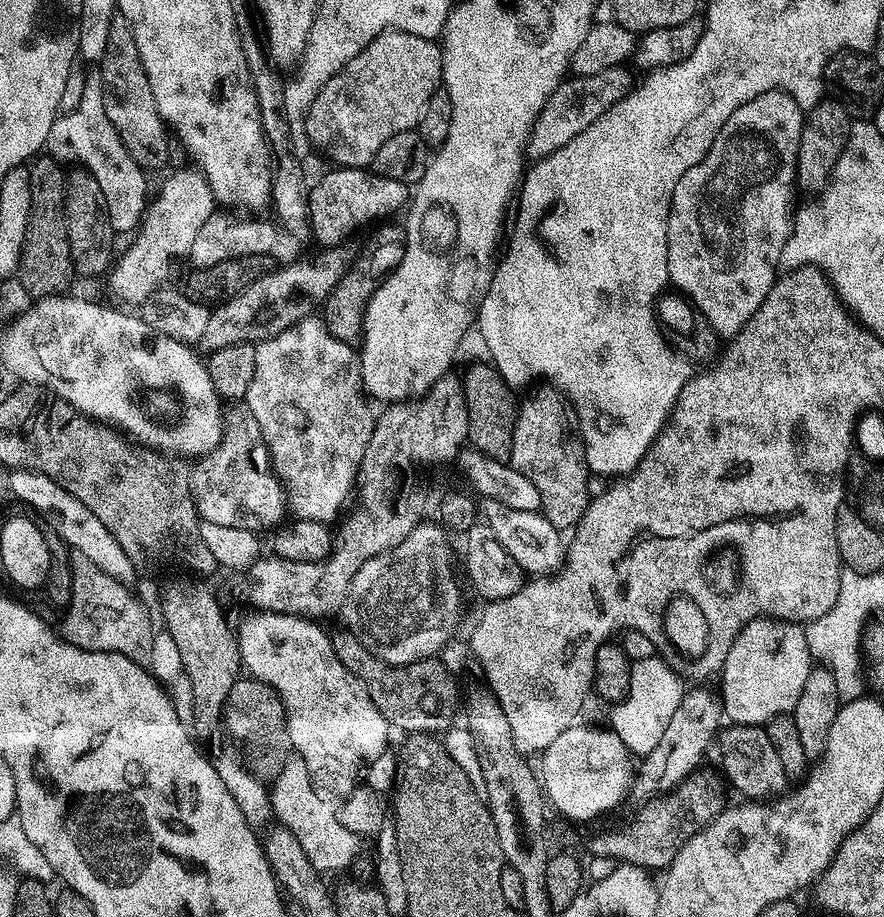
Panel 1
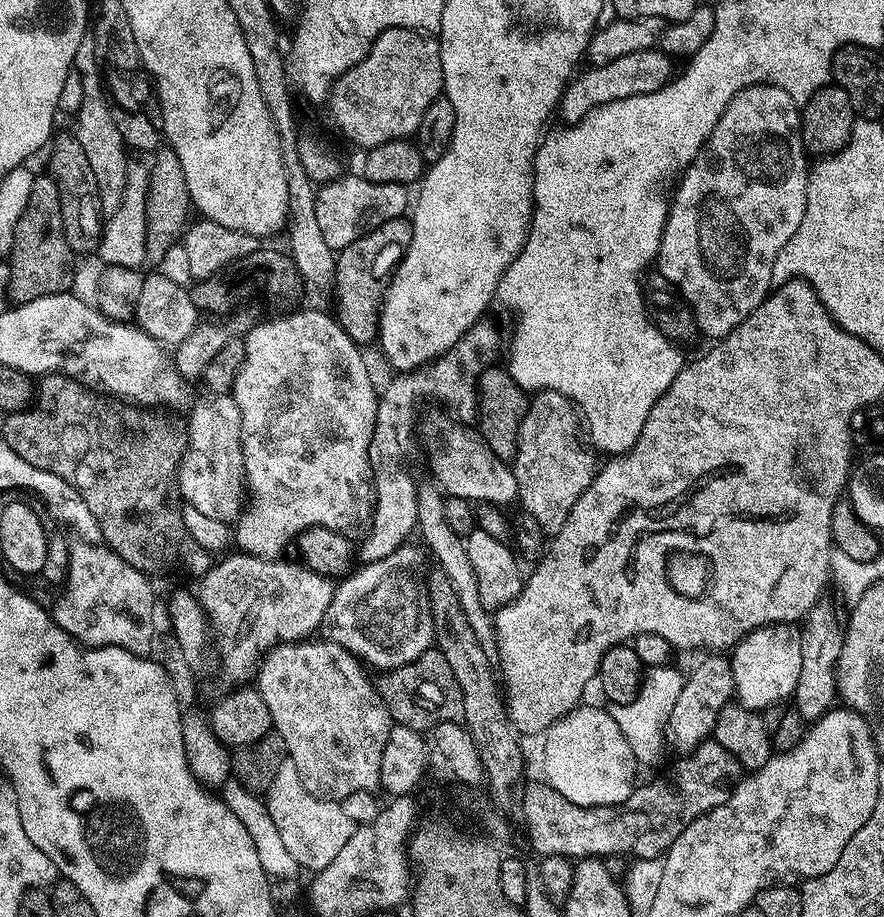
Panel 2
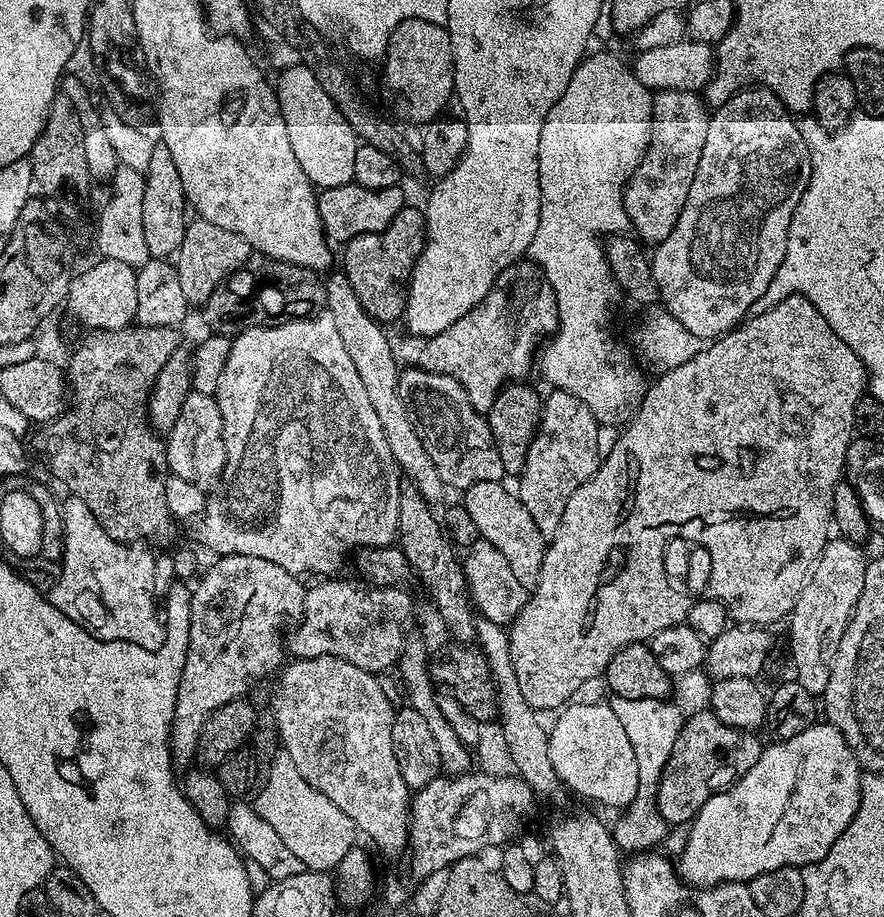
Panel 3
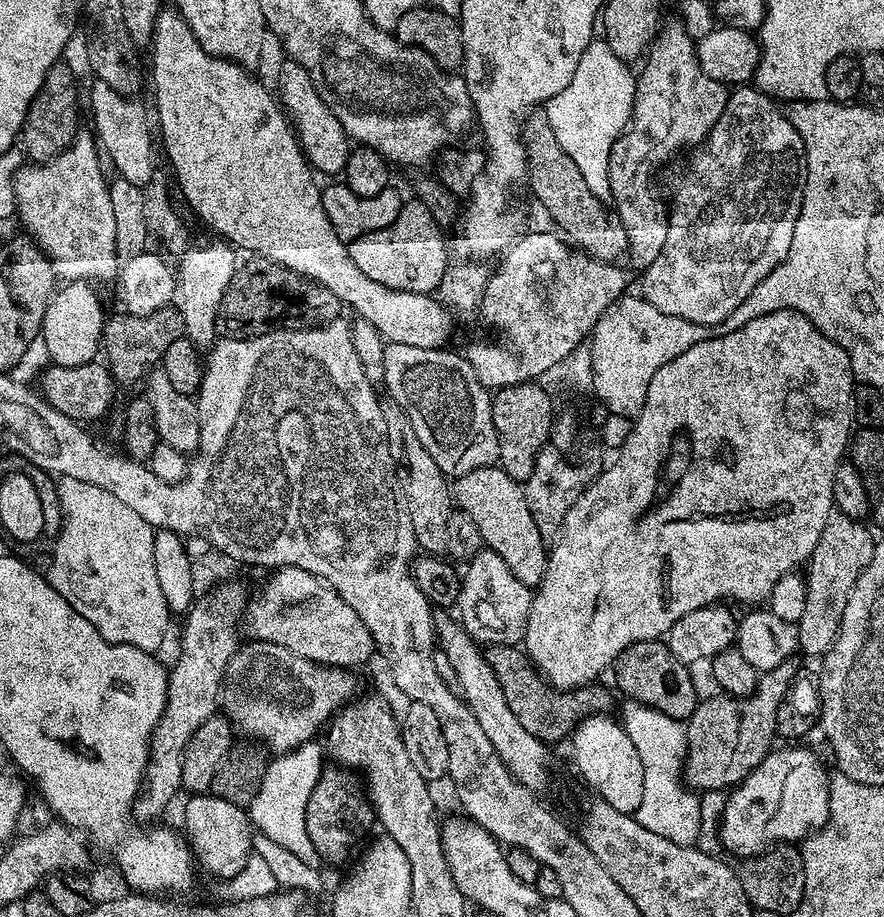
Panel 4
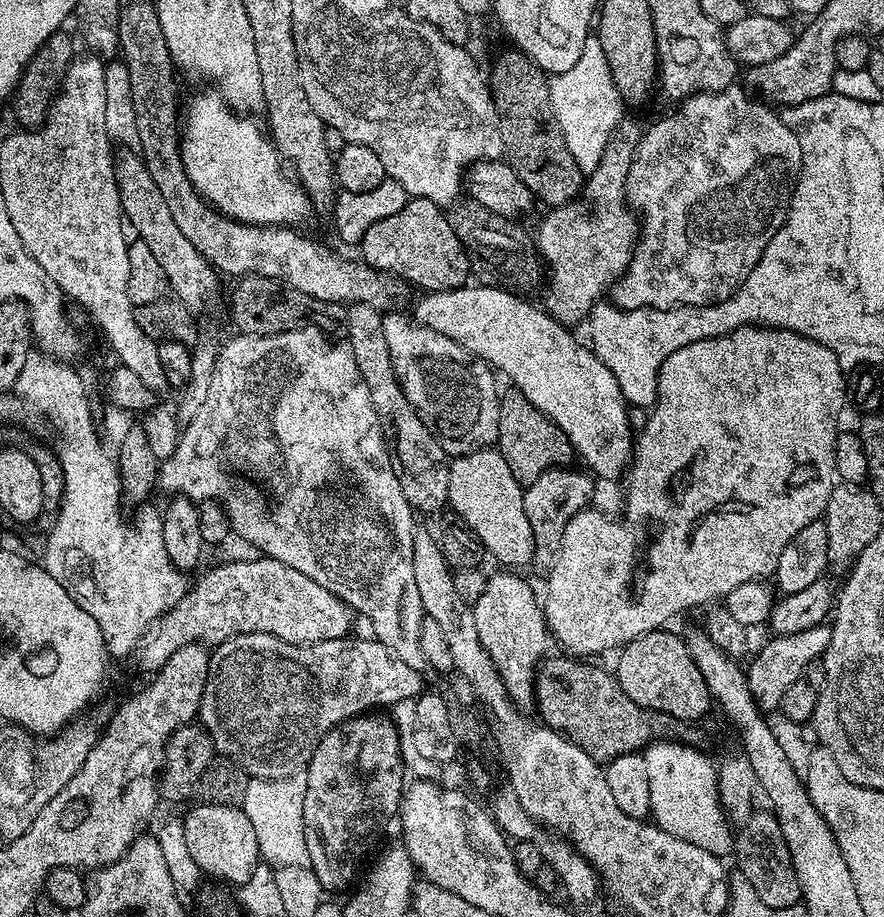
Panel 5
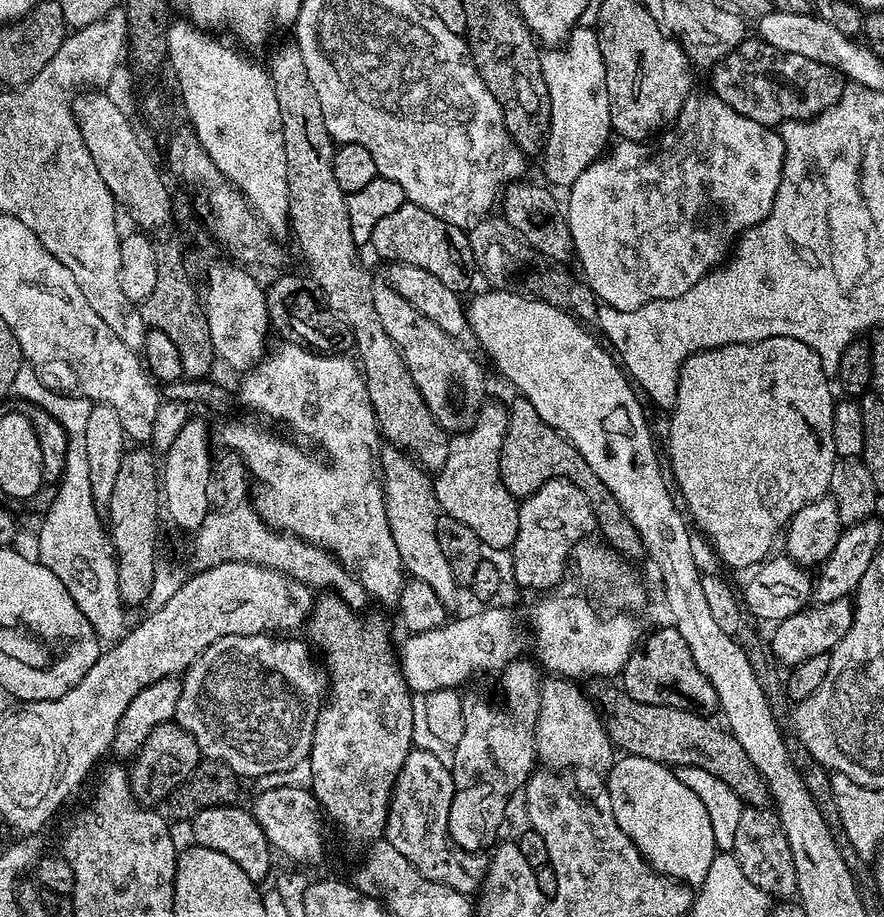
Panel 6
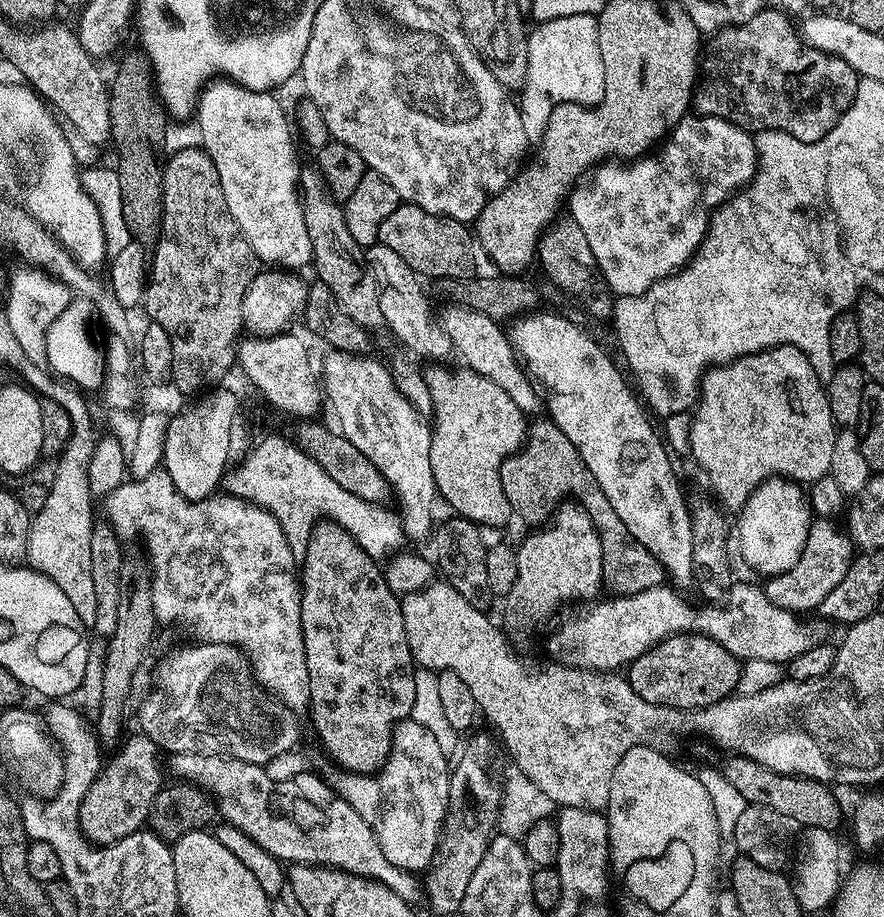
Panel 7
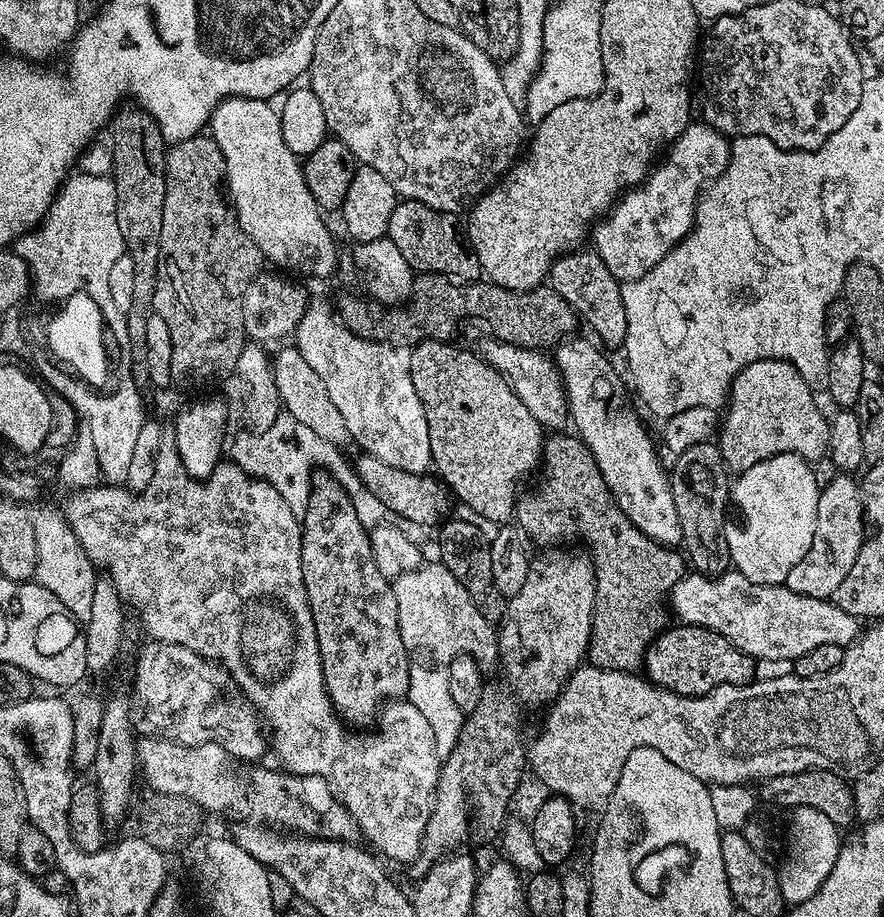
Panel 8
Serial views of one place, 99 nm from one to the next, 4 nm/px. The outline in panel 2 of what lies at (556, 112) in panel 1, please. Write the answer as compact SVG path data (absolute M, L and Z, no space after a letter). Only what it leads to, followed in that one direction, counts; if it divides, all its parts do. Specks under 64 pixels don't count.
M653 50L638 54L625 54L622 58L614 58L614 62L589 67L587 69L589 72L582 73L581 71L565 88L558 105L559 115L564 115L565 121L569 123L576 123L599 104L609 104L614 100L657 92L659 88L664 88L668 81L673 79L672 63L674 63L673 57L667 52Z

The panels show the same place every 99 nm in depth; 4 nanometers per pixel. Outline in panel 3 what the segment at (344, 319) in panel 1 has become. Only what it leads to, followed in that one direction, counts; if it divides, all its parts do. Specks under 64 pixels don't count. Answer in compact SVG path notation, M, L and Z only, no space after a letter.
M406 206L386 226L386 230L374 234L362 234L343 245L344 277L354 286L354 294L358 294L358 302L362 302L365 312L369 312L375 320L389 322L398 320L404 315L404 305L408 295L408 282L412 278L412 267L416 259L424 253L424 240L428 237L426 216L412 206Z

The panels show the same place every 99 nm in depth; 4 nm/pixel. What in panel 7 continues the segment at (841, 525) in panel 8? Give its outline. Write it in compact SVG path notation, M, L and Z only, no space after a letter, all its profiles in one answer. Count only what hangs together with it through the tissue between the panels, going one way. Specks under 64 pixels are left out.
M824 520L811 525L805 546L797 564L786 573L769 576L763 581L762 587L766 598L786 612L805 614L811 610L819 609L822 598L842 582L848 573L848 565L854 559L854 545L843 531L834 526L835 523Z

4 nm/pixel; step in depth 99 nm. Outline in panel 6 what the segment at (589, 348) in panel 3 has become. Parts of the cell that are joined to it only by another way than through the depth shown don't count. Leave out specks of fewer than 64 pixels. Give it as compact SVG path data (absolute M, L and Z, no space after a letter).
M577 26L568 34L562 46L541 51L542 74L548 87L550 105L550 131L546 148L552 151L556 163L556 176L570 182L586 170L609 147L612 131L610 94L606 90L606 66L598 46L595 27Z

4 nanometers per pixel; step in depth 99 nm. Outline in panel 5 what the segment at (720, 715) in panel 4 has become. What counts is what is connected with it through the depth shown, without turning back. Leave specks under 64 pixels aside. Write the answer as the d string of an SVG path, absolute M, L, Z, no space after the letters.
M823 623L811 626L808 630L802 630L801 633L773 635L771 637L773 640L766 641L757 650L756 657L754 652L746 664L748 689L752 691L752 697L765 713L771 714L779 709L782 694L786 694L786 689L792 683L798 682L798 678L808 669L808 665L817 663L823 657L824 651L830 646L831 637L831 627Z

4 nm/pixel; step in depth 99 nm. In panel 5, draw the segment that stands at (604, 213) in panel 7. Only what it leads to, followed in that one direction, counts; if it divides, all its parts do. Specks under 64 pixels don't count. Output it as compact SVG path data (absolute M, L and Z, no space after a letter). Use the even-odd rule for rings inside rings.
M733 86L727 88L726 90L722 90L721 92L699 92L698 94L694 94L693 96L688 96L685 100L679 101L677 108L680 109L678 109L677 112L669 118L669 120L660 120L657 122L656 125L653 126L652 129L649 130L649 132L647 129L647 131L643 133L640 145L637 146L636 152L632 156L632 165L630 166L630 170L628 171L628 177L626 178L624 194L629 205L631 205L631 207L638 213L638 219L642 226L652 226L652 224L660 226L660 224L668 224L668 222L670 222L670 218L672 218L672 216L670 216L672 212L676 212L676 210L678 210L678 214L680 214L680 208L682 208L682 206L680 206L680 200L682 200L682 202L686 202L686 214L688 214L690 210L694 210L694 212L696 212L696 216L694 216L694 222L702 224L702 228L706 226L706 228L704 228L704 232L706 232L706 240L694 240L694 244L688 244L688 248L690 248L690 250L688 250L688 252L684 252L684 254L678 254L678 256L676 256L676 254L670 254L670 252L666 252L666 254L662 254L662 256L656 256L656 252L652 252L652 250L656 250L656 248L654 248L654 246L656 246L656 236L652 236L652 238L648 236L648 238L646 238L646 240L648 240L648 242L646 242L646 248L643 248L642 245L637 243L636 251L632 253L632 260L628 264L628 269L624 271L623 276L621 276L620 279L617 280L610 289L611 303L615 304L617 308L623 308L626 312L629 312L630 310L638 310L639 308L681 308L682 306L698 306L699 308L702 308L706 304L720 304L721 302L723 302L723 300L729 300L729 298L731 298L731 296L735 294L738 289L740 289L740 287L742 286L742 282L746 282L746 278L750 274L750 270L754 270L754 266L758 262L758 258L762 258L762 254L766 250L766 246L770 242L770 238L774 238L774 234L776 233L776 231L778 231L779 228L784 225L784 220L786 219L786 217L788 217L788 203L790 203L790 201L792 200L792 191L795 190L796 179L798 179L798 177L800 176L802 150L798 146L798 138L791 132L789 128L786 127L785 124L782 123L779 115L777 115L777 113L773 111L773 109L769 107L767 103L753 98L747 91L745 91L743 87ZM662 196L676 196L676 206L672 206L672 208L676 208L676 210L666 210L666 208L664 208L664 204L662 204L662 202L664 202L664 198L662 198Z

